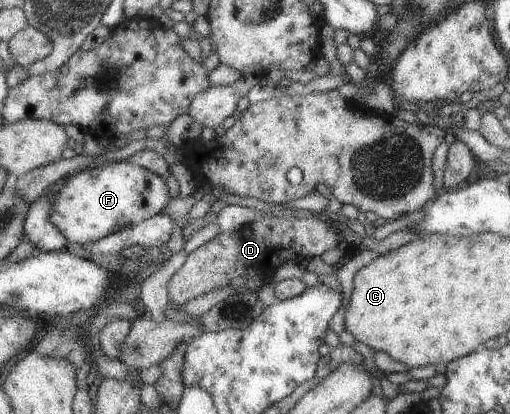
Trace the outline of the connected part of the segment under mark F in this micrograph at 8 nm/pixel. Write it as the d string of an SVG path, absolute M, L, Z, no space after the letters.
M113 160L63 179L52 199L50 220L65 234L70 246L78 248L161 214L171 198L160 175L129 160Z

